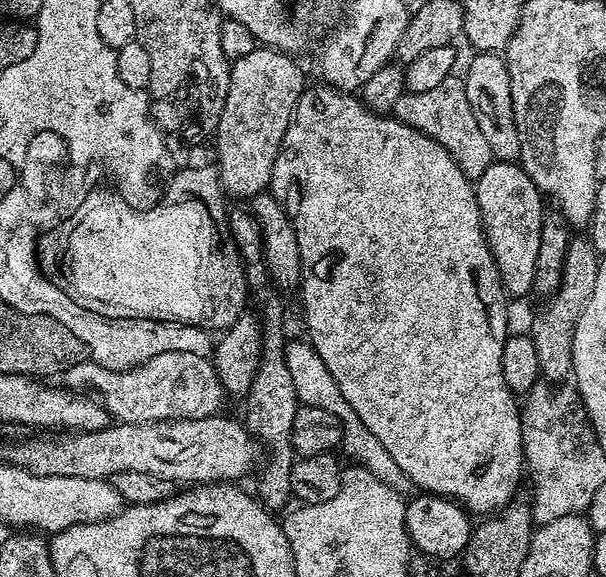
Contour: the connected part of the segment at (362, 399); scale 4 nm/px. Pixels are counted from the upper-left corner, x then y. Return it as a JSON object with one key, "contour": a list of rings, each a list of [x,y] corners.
{"contour":[[[325,83],[311,84],[302,90],[290,126],[278,148],[276,163],[268,186],[279,201],[289,203],[298,197],[298,206],[292,209],[292,220],[296,231],[296,243],[302,264],[302,313],[306,316],[306,329],[310,332],[309,344],[324,359],[324,367],[336,379],[340,395],[356,411],[361,423],[380,441],[381,446],[397,464],[414,487],[422,493],[432,493],[435,497],[448,497],[458,502],[471,514],[493,515],[515,500],[518,480],[524,477],[522,455],[522,415],[516,394],[504,383],[504,343],[506,330],[506,301],[508,294],[502,288],[502,280],[494,262],[492,251],[486,242],[486,232],[482,229],[480,207],[476,203],[471,178],[460,171],[460,167],[428,135],[408,127],[393,115],[374,113],[366,108],[357,96]]]}

